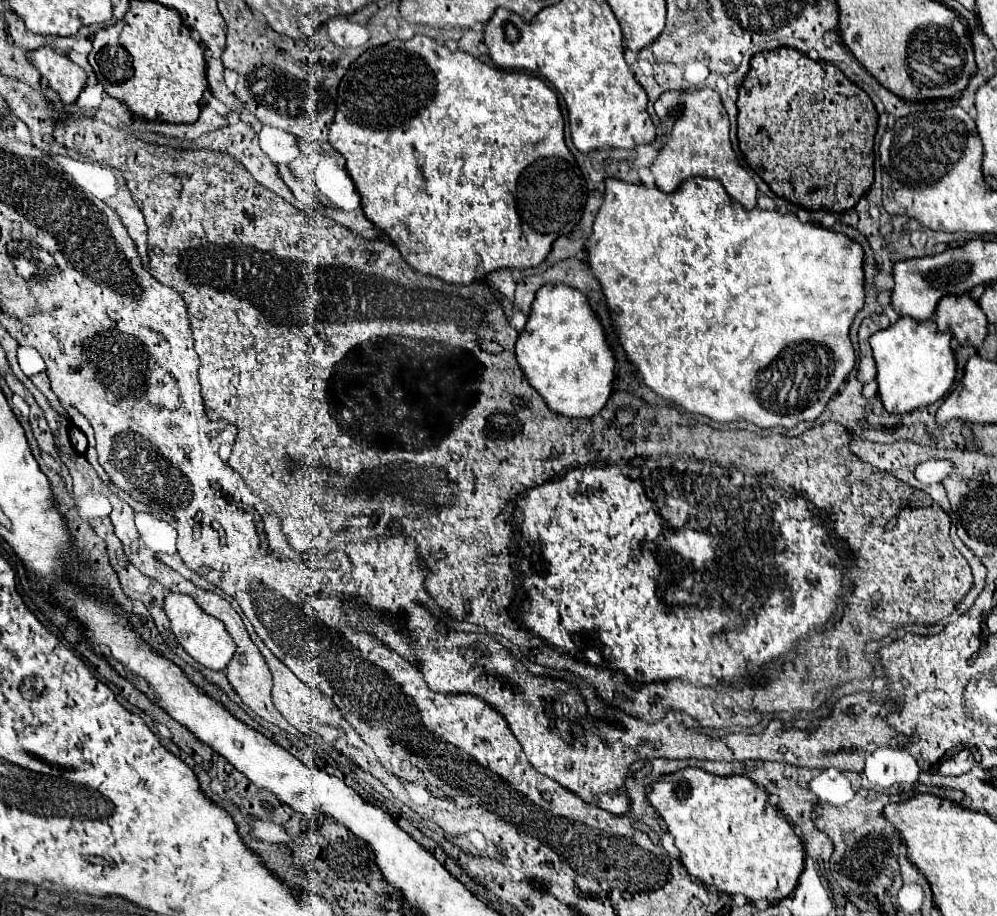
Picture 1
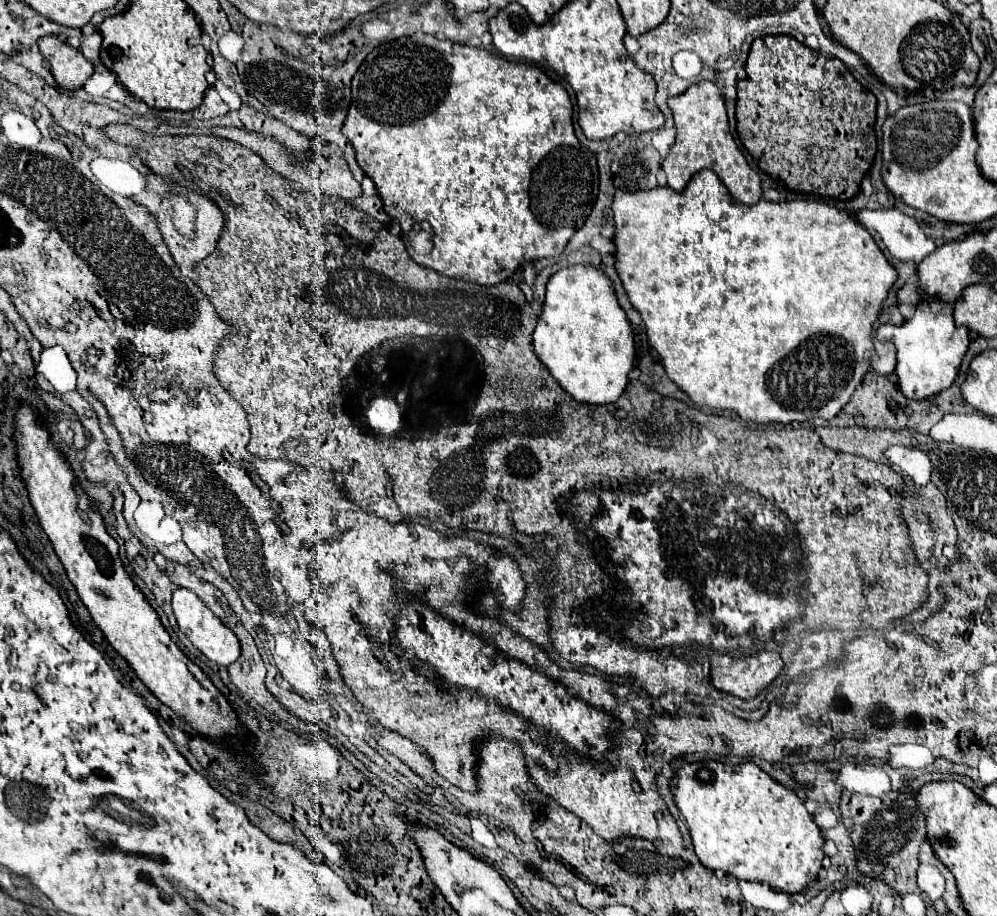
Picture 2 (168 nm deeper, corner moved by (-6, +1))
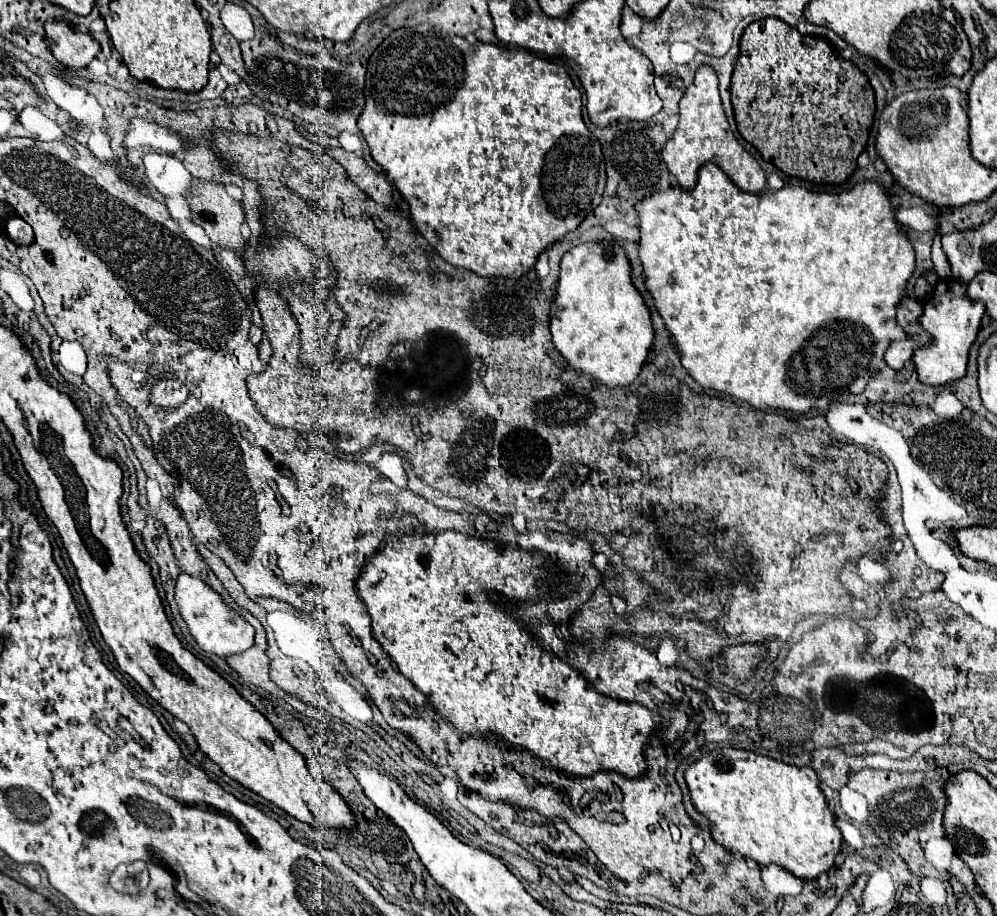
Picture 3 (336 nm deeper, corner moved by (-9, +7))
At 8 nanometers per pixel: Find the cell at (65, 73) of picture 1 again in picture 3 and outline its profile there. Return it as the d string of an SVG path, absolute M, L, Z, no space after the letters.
M47 22L45 34L53 56L71 70L85 68L101 50L99 42L89 32L77 32L65 22Z

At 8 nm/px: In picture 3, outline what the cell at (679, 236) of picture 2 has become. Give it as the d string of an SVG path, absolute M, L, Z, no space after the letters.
M707 162L699 168L697 186L693 190L669 188L645 198L643 202L637 202L635 208L639 214L639 258L643 262L645 286L655 296L659 314L681 350L681 364L705 388L735 396L749 402L753 408L781 408L799 414L811 408L825 410L841 394L861 394L869 378L883 364L885 348L893 340L909 338L909 334L897 324L895 312L905 294L907 280L915 270L915 250L895 220L895 208L891 208L887 188L883 188L879 182L861 182L841 194L811 192L803 186L785 186L775 192L763 188L759 194L751 194L739 190L719 166Z

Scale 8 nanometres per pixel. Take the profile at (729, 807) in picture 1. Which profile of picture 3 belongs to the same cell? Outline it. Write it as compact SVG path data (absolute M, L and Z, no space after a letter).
M715 748L687 768L685 780L695 808L711 820L715 842L723 844L729 852L753 858L761 866L779 864L803 880L817 880L819 874L827 872L835 864L835 856L841 852L843 836L835 826L835 816L827 806L813 768L789 766L739 748Z

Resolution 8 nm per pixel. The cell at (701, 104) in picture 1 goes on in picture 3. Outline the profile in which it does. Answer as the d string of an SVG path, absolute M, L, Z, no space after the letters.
M701 66L695 74L693 84L685 90L679 102L679 126L663 146L661 156L669 172L679 180L683 190L693 190L697 170L705 162L715 162L745 192L761 192L765 188L765 174L759 162L749 152L743 150L743 146L729 130L729 122L719 98L717 76L711 66Z

